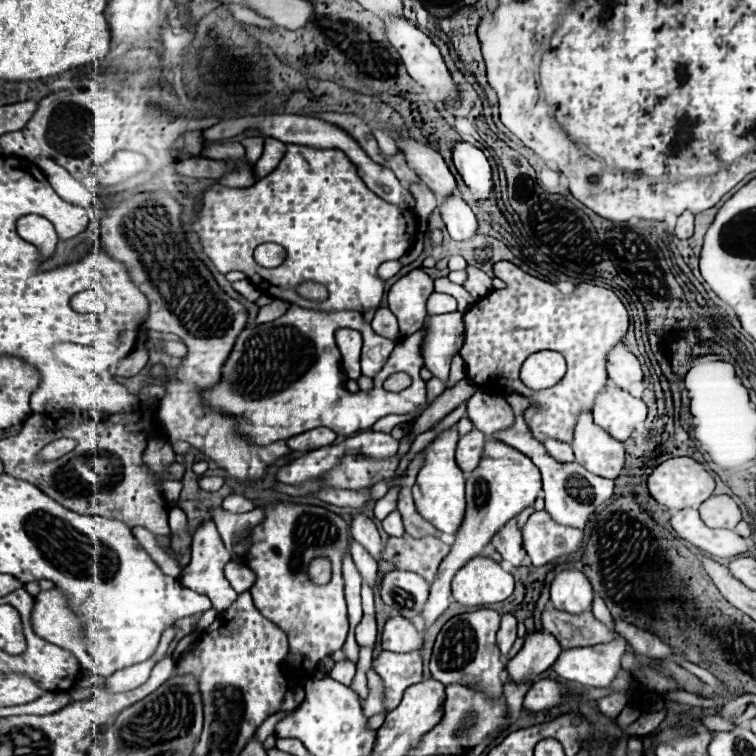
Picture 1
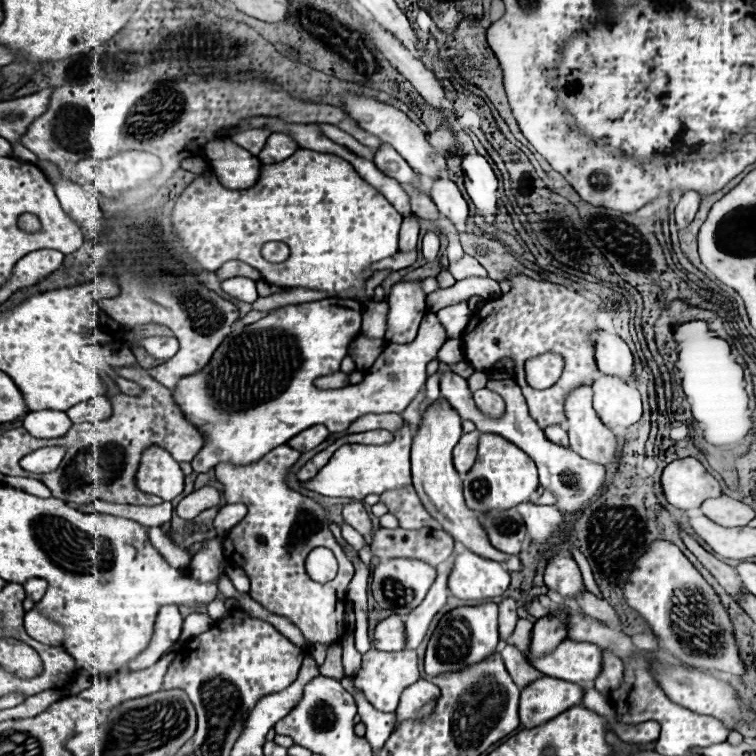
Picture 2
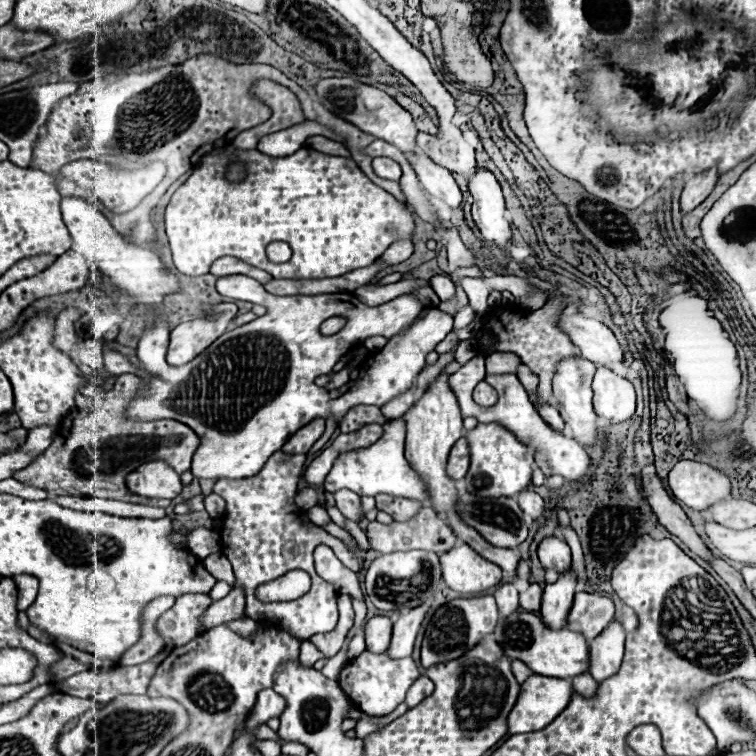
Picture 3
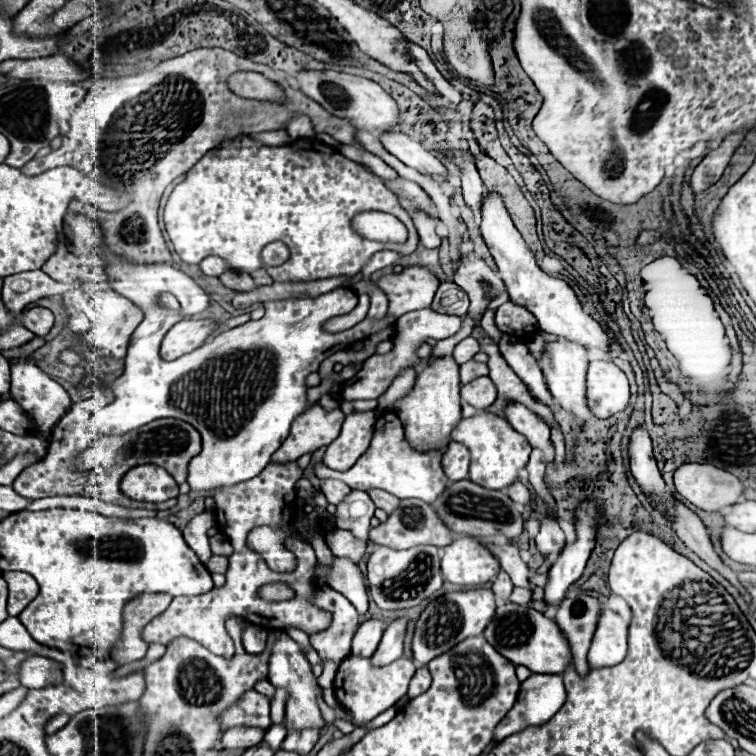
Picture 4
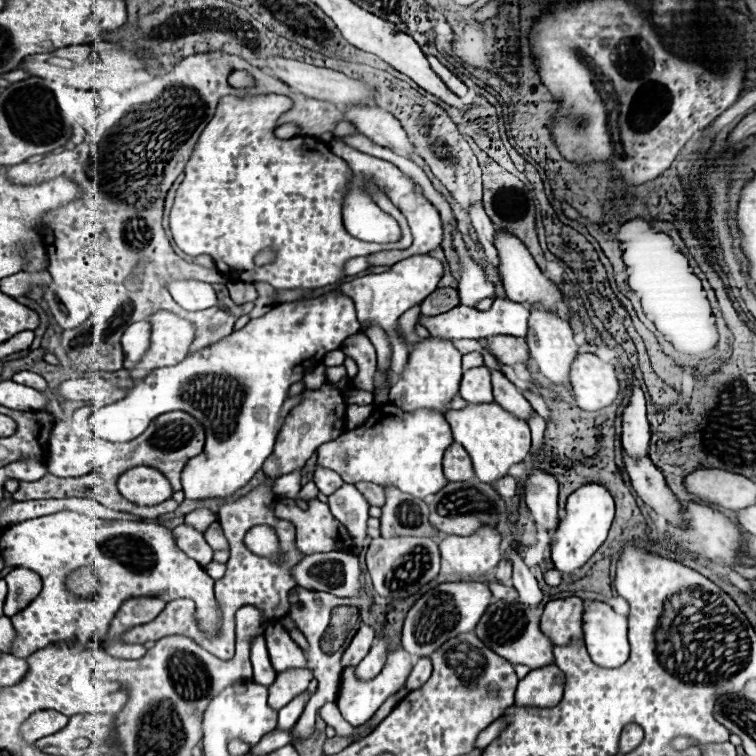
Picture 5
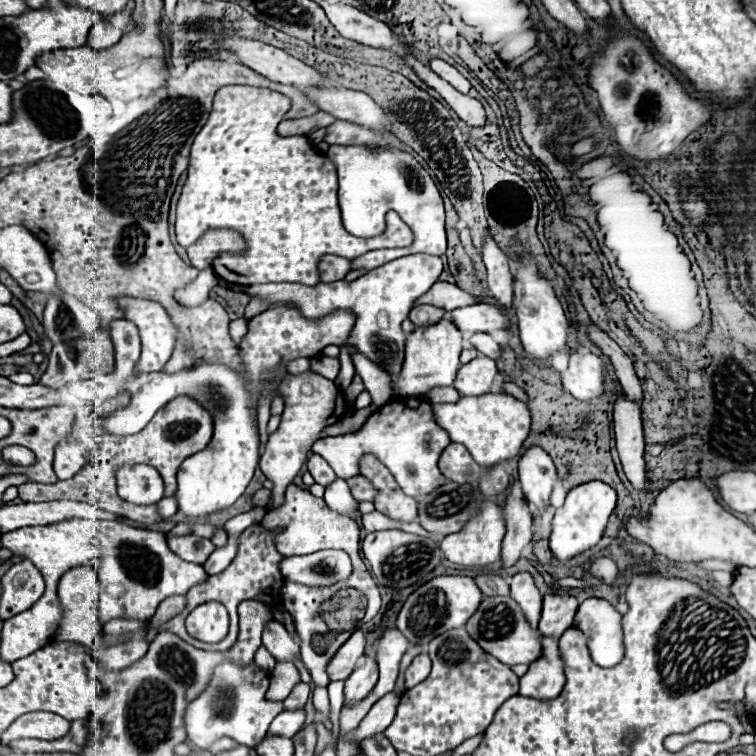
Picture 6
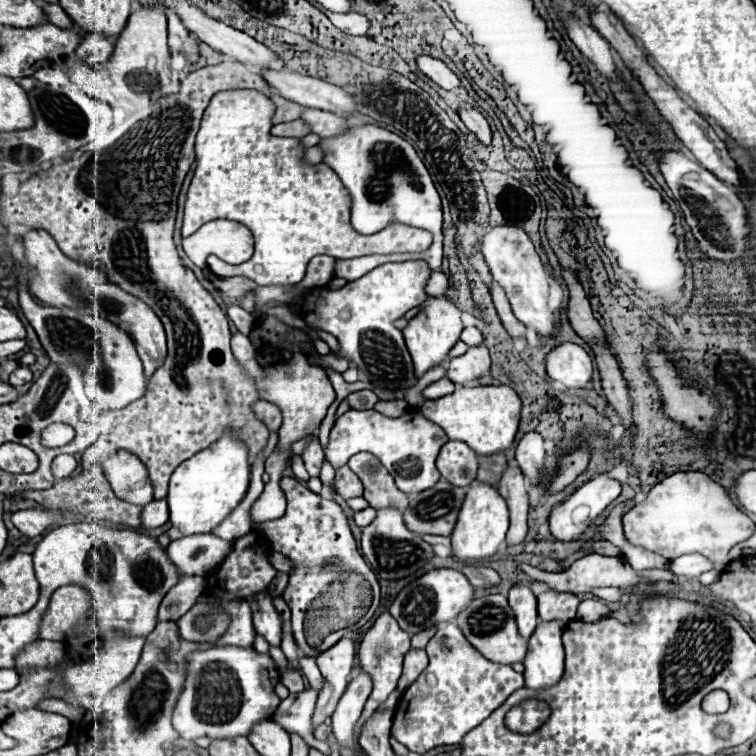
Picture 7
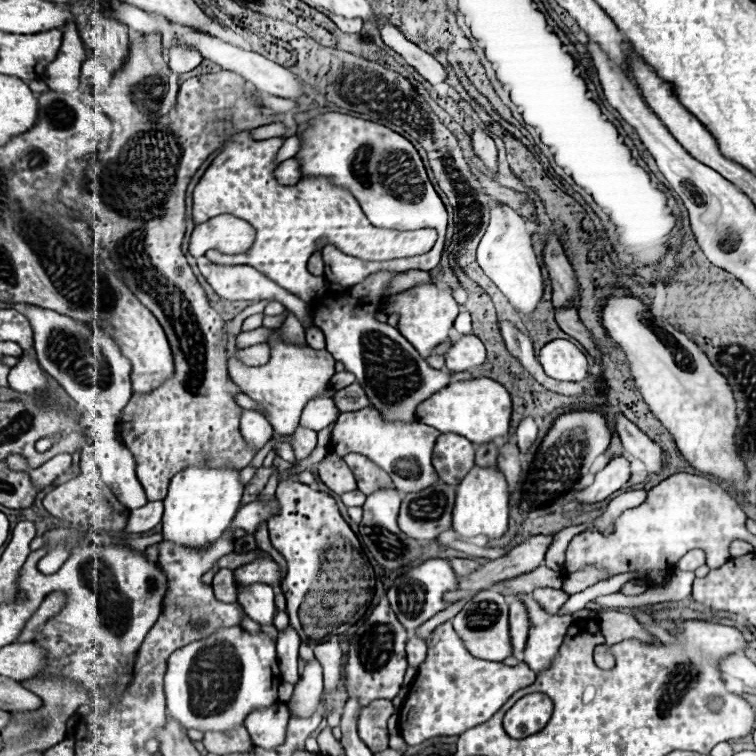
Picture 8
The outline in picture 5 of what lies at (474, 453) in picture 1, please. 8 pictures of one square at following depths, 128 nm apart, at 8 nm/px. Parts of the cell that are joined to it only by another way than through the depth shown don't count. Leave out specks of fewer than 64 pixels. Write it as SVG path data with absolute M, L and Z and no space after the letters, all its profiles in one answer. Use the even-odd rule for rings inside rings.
M452 444L446 452L444 452L444 476L448 478L448 482L464 482L468 478L472 478L472 462L466 454L466 450L462 446Z

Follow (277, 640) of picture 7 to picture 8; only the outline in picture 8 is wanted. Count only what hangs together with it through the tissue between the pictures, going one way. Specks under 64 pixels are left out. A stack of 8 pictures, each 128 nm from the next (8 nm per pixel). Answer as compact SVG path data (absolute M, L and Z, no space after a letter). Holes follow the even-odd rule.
M238 586L238 604L260 626L272 624L276 606L272 586Z

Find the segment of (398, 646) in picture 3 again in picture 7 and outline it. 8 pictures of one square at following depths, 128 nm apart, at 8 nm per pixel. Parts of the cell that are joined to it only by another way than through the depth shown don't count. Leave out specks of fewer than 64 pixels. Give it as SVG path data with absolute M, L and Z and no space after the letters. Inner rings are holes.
M360 672L356 678L352 678L346 686L346 692L338 700L338 706L332 714L332 732L340 744L350 746L352 744L352 730L356 724L356 718L360 716L360 710L364 708L370 692L372 692L372 676L366 672Z

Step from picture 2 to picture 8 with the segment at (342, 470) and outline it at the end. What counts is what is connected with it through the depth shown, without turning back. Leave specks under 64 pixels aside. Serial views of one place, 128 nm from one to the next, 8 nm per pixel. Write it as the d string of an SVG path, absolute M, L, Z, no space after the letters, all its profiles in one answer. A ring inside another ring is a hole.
M368 406L356 412L342 412L336 420L336 428L332 430L332 452L336 456L346 456L350 452L358 452L376 462L382 470L392 476L396 490L400 492L418 492L432 486L438 480L438 474L432 466L432 450L440 432L432 430L432 426L424 426L420 422L388 422L382 414Z

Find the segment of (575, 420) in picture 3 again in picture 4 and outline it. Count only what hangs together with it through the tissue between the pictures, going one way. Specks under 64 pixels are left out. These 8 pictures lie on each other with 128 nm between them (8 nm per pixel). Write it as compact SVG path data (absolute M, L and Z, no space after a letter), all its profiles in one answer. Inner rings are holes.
M558 338L556 342L548 344L548 352L542 358L542 372L546 376L546 384L548 390L552 392L552 396L556 398L556 402L572 416L584 416L590 414L588 404L586 404L586 372L588 372L588 356L586 356L586 348L574 344L574 342L566 342L564 338Z

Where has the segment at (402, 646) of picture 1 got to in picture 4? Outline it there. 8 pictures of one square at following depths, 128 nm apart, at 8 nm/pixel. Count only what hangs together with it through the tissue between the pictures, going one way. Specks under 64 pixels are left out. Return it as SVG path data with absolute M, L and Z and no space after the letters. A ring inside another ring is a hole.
M382 620L362 622L352 640L352 656L370 658L376 652L384 630L386 630L386 624Z

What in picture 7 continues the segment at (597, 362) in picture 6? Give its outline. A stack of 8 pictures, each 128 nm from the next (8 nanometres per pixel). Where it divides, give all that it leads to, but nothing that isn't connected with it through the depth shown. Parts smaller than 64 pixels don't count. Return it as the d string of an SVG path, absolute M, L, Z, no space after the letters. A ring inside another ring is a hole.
M564 342L546 356L546 370L566 388L586 388L594 374L594 360L578 344Z

